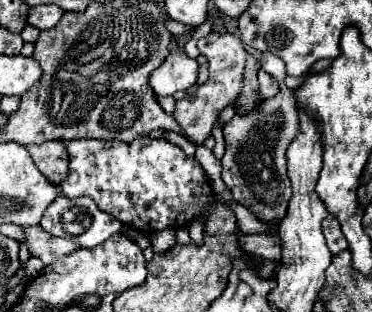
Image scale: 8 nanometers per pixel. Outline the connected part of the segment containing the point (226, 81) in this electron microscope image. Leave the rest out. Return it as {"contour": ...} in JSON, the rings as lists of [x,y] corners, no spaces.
{"contour":[[[210,33],[208,37],[198,41],[198,49],[202,55],[206,55],[206,59],[210,63],[210,77],[204,85],[200,85],[196,89],[194,95],[176,101],[174,119],[182,127],[188,141],[192,141],[194,145],[204,145],[204,141],[210,137],[210,131],[212,131],[220,111],[226,105],[230,105],[242,89],[242,71],[244,71],[244,61],[246,61],[246,49],[244,49],[242,41],[230,33],[226,33],[226,35]]]}

